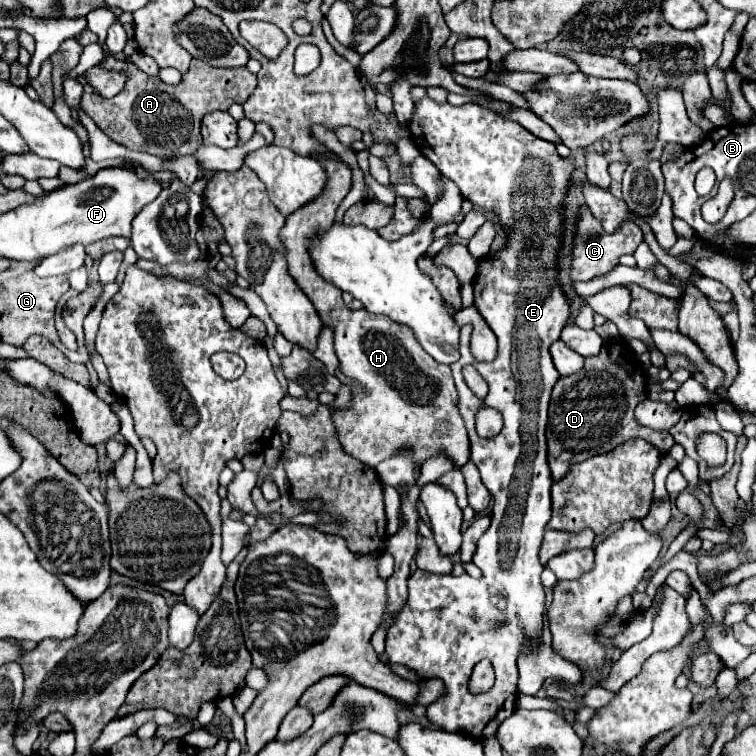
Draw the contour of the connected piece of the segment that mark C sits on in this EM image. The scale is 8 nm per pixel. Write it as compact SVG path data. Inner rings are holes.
M586 205L580 207L578 211L578 223L576 223L576 233L574 233L574 243L572 243L572 281L592 281L600 275L610 273L618 263L622 255L632 255L636 247L642 243L642 231L634 223L622 223L614 233L606 233L600 225L600 221L588 211Z

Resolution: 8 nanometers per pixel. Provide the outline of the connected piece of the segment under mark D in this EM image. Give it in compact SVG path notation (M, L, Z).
M606 341L602 351L596 357L586 357L580 373L560 377L552 389L550 399L550 417L546 427L548 437L548 463L552 469L552 479L558 481L564 473L580 461L586 461L594 455L608 453L616 445L628 439L646 439L658 451L666 453L674 445L674 439L668 431L654 431L642 427L636 417L636 405L646 399L648 377L646 371L636 365L636 355L628 349L628 345L620 345L618 341Z

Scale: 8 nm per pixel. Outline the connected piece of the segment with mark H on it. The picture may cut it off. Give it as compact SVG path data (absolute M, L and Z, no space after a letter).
M332 159L318 161L328 173L326 189L318 199L300 207L286 219L280 237L288 249L290 275L316 305L324 325L334 329L334 347L342 373L358 383L358 389L352 389L350 407L330 411L338 439L346 453L370 467L410 449L416 453L416 465L420 467L442 453L454 463L454 469L462 469L470 461L470 441L464 419L456 409L456 387L450 367L424 353L408 327L390 321L390 317L368 313L366 309L352 311L344 307L342 291L330 281L324 281L324 277L316 273L312 257L308 257L308 237L320 233L320 229L326 229L334 221L336 207L350 191L352 181L352 171L344 163Z

